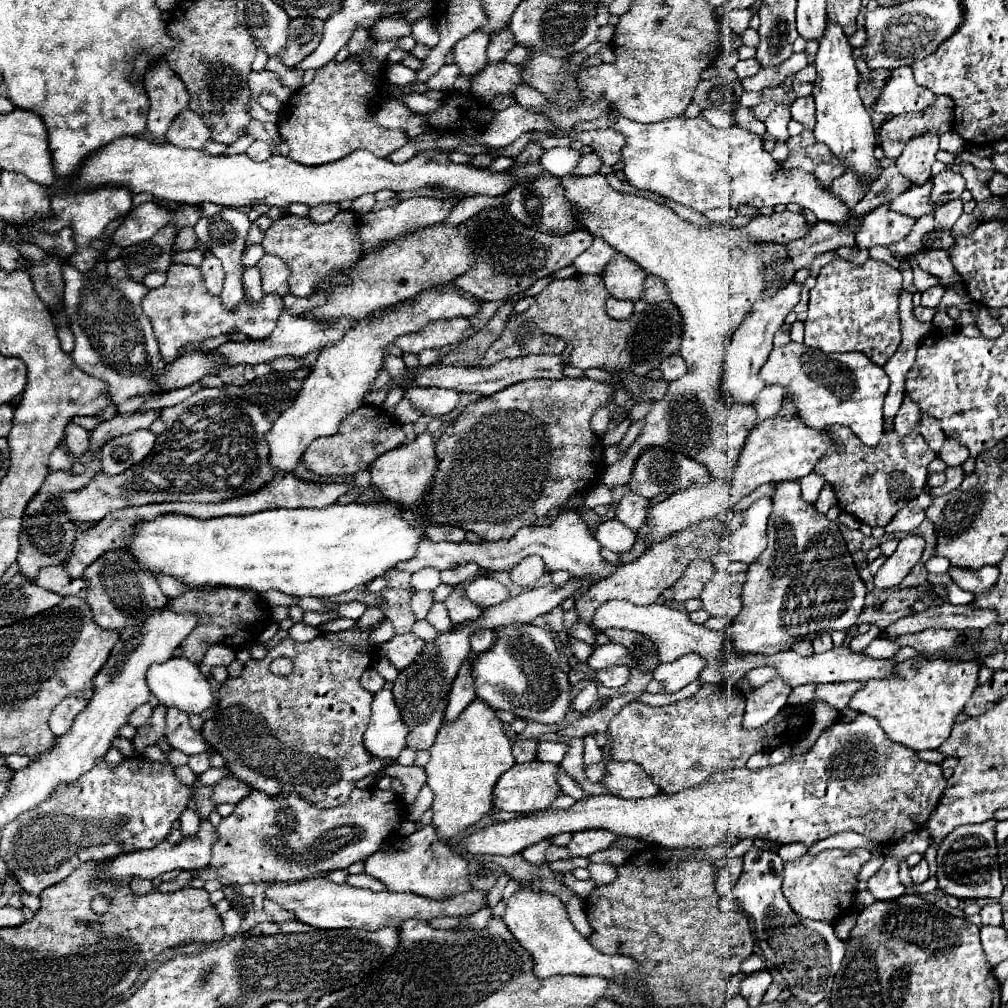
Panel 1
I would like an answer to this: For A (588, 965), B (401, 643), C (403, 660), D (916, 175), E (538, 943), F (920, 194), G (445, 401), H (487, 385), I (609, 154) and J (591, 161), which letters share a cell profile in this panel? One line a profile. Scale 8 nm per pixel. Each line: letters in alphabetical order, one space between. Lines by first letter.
A E
B C
D
F
G
H
I
J

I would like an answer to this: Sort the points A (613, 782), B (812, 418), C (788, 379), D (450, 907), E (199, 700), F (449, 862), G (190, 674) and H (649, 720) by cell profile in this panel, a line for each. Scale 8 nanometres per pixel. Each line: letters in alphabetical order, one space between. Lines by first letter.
A
B C
D
E G
F
H

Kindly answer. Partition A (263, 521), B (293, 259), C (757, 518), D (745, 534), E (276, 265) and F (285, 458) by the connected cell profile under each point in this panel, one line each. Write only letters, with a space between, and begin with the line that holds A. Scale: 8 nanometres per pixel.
A
B
C D
E
F

